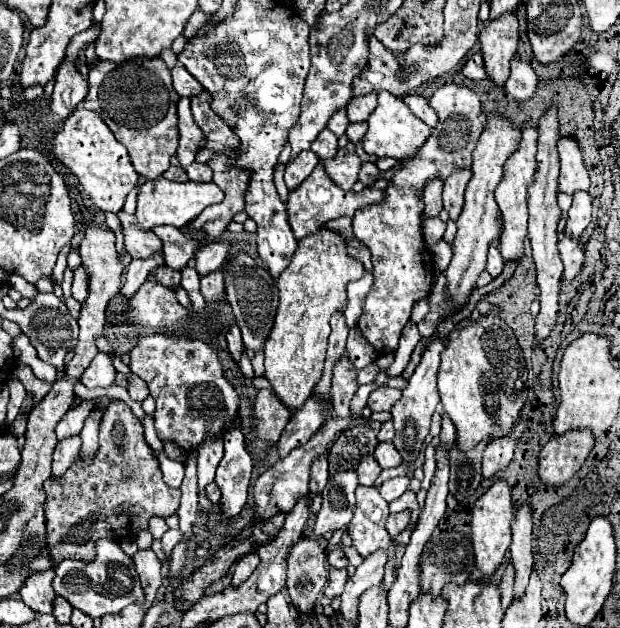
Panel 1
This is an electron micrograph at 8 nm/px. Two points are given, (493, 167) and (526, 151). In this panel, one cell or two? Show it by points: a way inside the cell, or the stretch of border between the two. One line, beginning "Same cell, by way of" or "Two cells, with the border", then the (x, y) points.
Two cells, with the border (501, 218), (501, 211), (496, 203), (495, 190), (503, 179), (504, 165), (508, 157), (512, 155), (516, 150), (517, 144), (520, 142), (521, 128)

